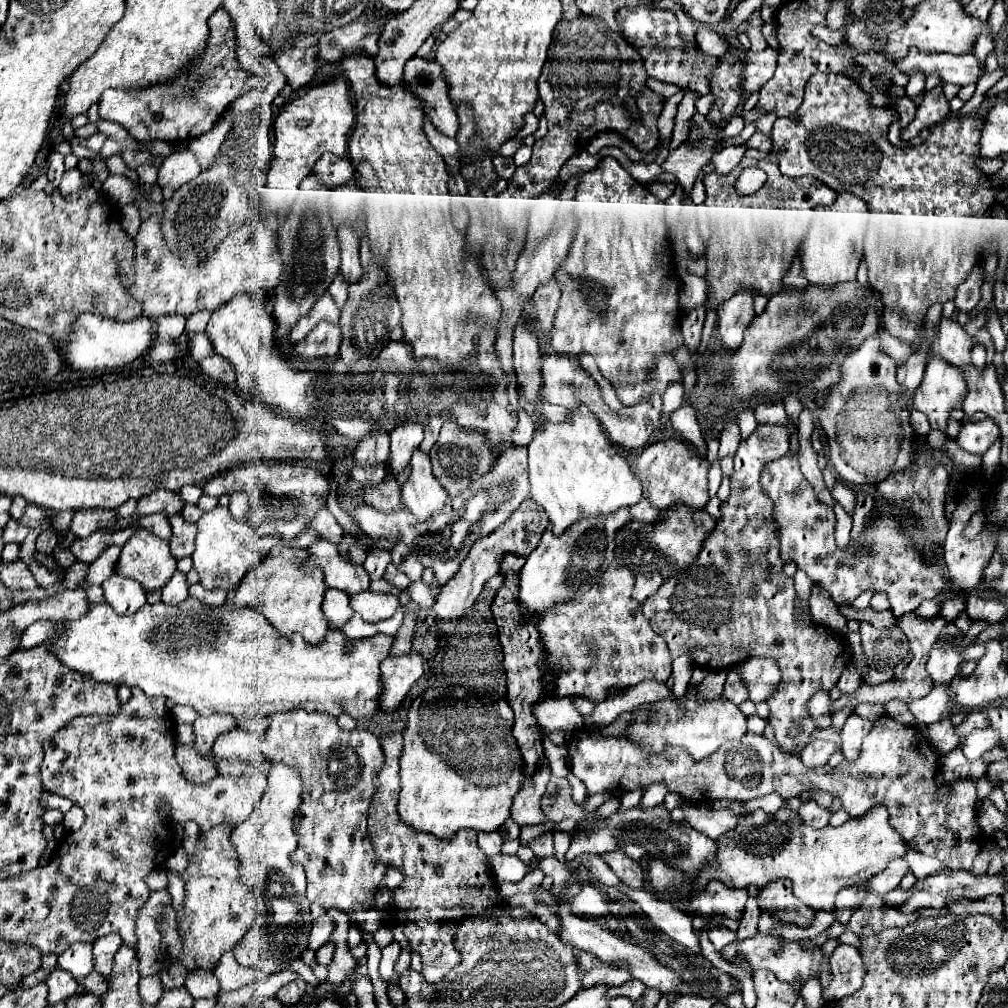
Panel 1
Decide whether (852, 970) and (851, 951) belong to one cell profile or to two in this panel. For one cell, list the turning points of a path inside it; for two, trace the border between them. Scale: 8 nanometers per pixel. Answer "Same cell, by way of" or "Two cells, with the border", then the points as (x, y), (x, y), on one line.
Same cell, by way of (858, 965)

